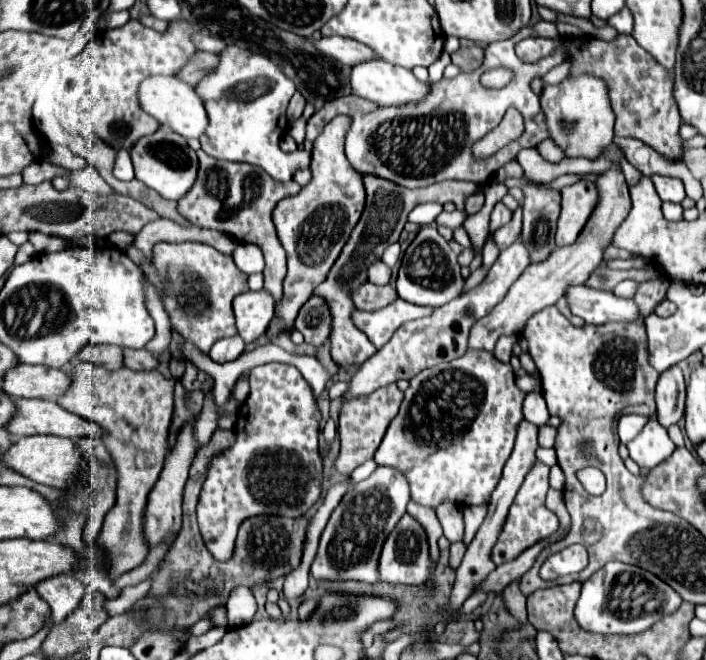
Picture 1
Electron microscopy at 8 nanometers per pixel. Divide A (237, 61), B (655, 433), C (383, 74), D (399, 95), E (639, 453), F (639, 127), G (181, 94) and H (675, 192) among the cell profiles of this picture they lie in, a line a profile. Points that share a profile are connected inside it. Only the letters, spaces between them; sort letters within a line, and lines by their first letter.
A
B E
C D
F
G
H

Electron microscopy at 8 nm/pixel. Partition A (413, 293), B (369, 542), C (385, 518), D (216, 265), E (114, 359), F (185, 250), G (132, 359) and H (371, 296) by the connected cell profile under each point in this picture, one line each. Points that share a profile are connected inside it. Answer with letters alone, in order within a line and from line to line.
A
B C
D F
E
G
H

